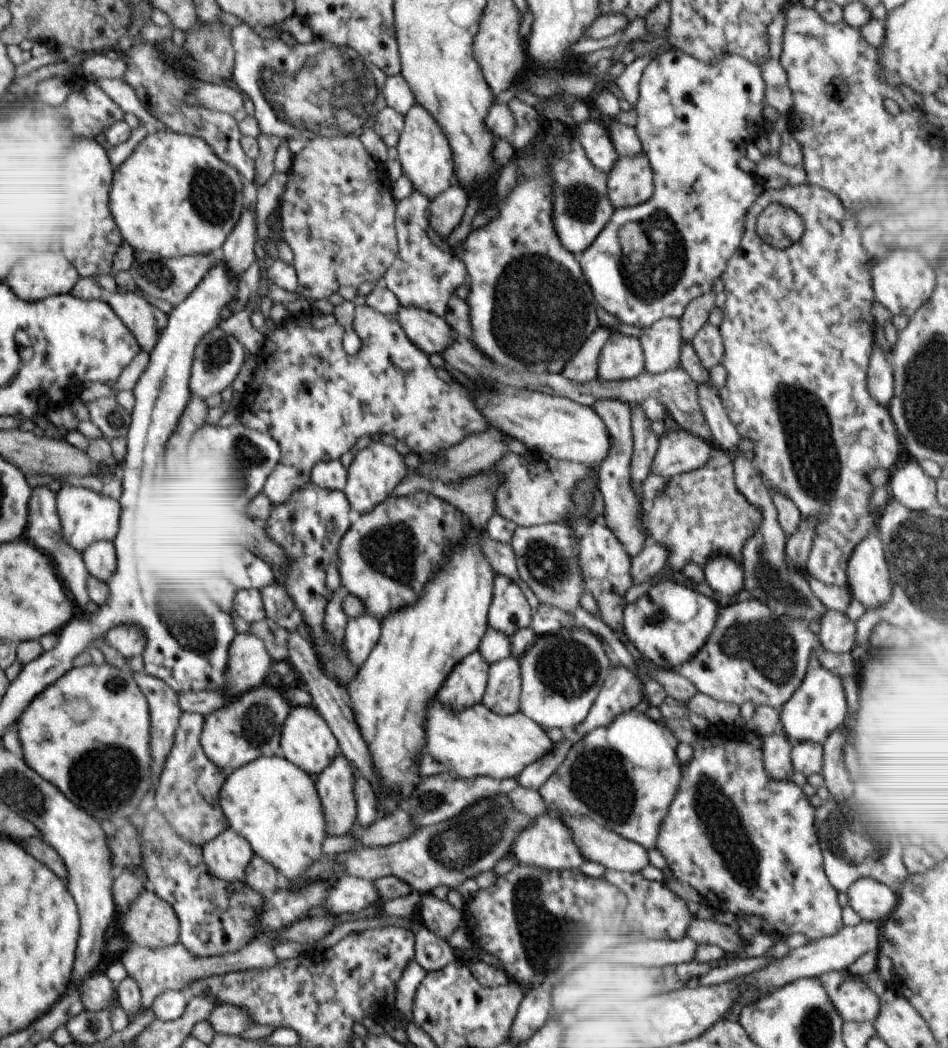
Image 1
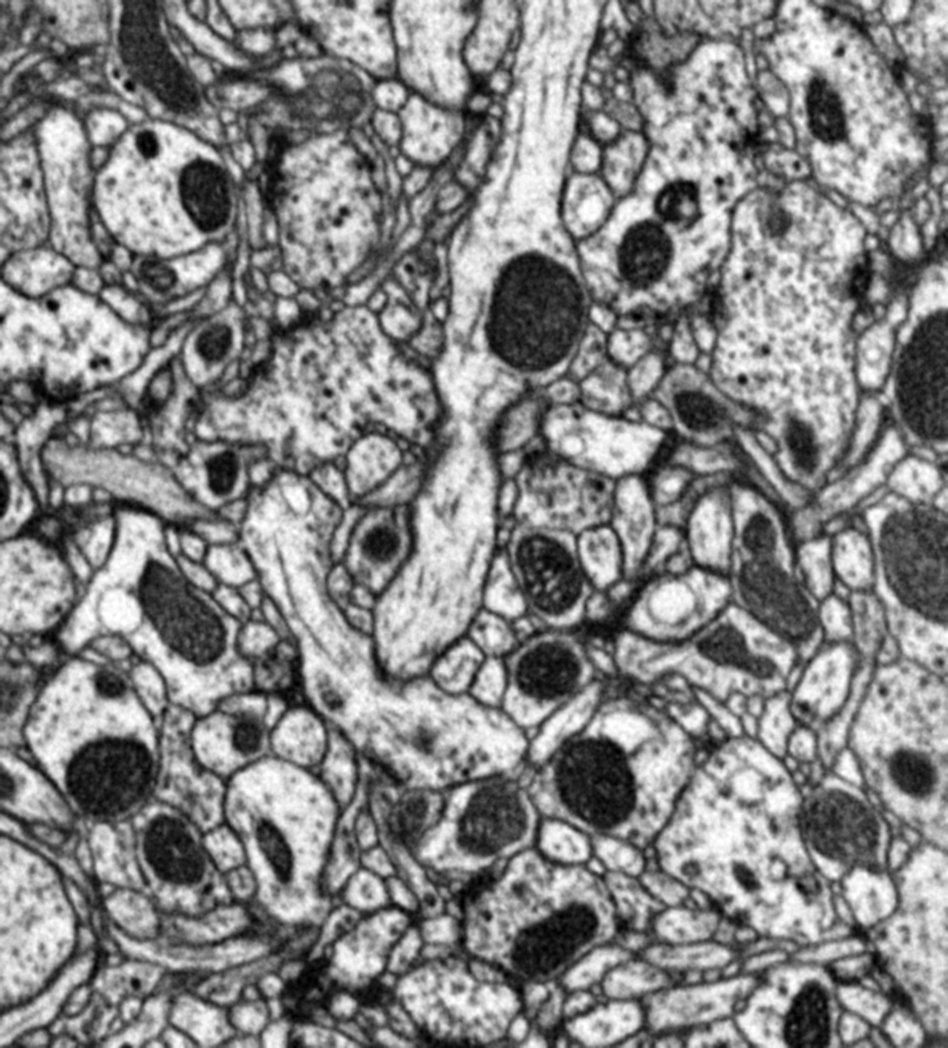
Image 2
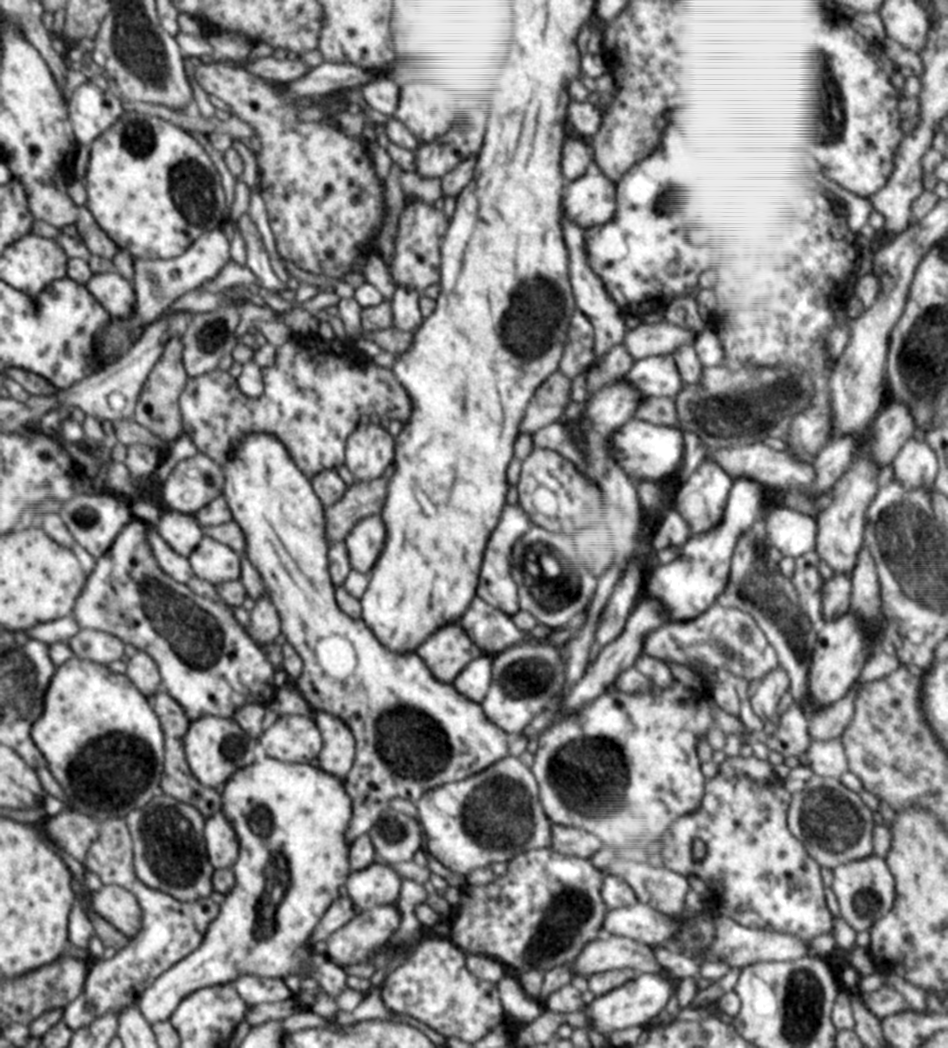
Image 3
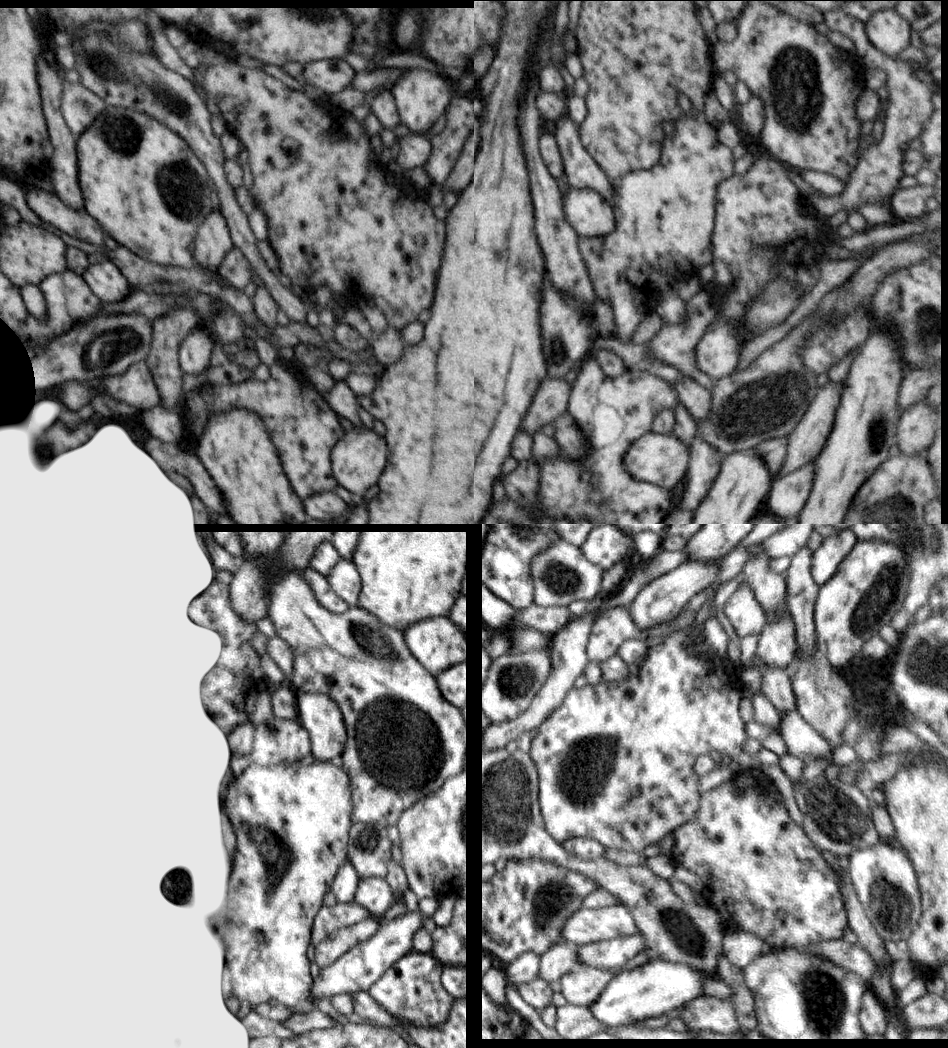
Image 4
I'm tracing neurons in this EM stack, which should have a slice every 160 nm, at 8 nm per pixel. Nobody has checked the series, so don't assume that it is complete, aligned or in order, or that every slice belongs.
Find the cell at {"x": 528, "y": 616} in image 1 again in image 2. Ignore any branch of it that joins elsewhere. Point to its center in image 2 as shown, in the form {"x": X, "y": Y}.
{"x": 504, "y": 598}

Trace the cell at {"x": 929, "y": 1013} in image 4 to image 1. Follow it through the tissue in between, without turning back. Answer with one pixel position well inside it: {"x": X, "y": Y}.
{"x": 851, "y": 995}

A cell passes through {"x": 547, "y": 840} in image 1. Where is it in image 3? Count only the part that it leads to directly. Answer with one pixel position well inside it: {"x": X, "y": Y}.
{"x": 572, "y": 842}

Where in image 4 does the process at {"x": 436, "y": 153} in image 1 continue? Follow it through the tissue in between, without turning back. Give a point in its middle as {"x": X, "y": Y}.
{"x": 423, "y": 97}

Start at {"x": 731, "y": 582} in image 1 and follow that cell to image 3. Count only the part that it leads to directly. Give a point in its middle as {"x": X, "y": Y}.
{"x": 703, "y": 500}

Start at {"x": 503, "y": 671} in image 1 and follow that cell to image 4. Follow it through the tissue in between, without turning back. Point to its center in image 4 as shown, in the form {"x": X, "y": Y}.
{"x": 457, "y": 684}

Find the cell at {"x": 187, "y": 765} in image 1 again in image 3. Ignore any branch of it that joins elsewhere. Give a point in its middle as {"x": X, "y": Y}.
{"x": 178, "y": 781}

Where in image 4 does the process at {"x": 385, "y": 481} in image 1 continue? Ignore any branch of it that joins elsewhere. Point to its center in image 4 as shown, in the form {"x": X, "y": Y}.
{"x": 356, "y": 461}

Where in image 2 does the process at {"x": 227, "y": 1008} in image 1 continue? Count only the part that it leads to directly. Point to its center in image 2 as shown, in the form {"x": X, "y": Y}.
{"x": 248, "y": 1018}

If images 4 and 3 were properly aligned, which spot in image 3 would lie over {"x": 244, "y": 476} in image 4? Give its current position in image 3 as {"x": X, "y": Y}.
{"x": 249, "y": 469}

